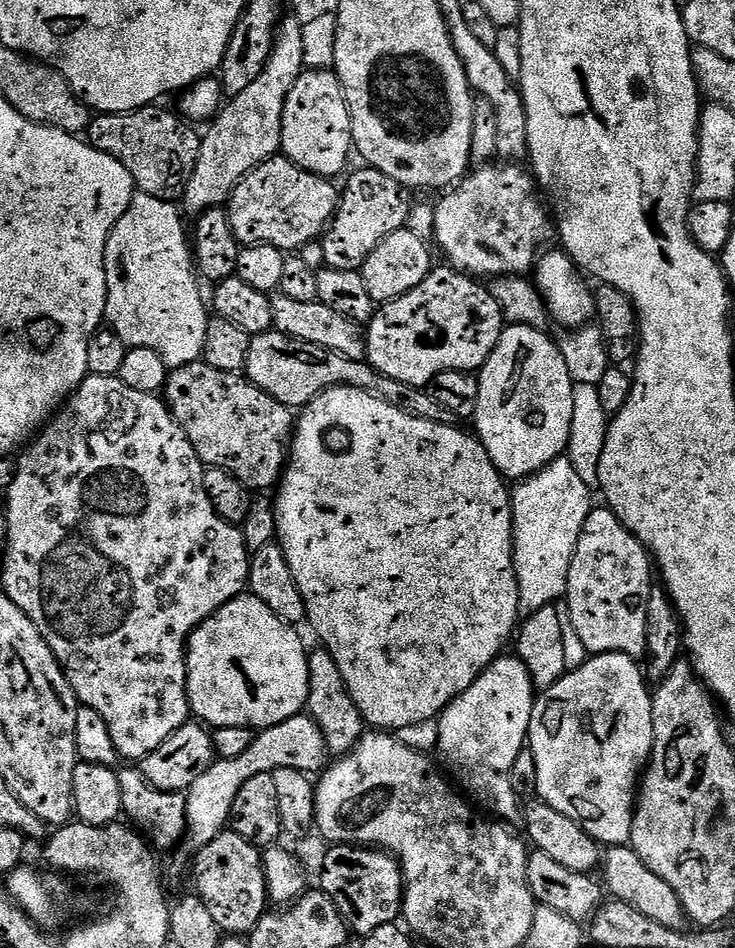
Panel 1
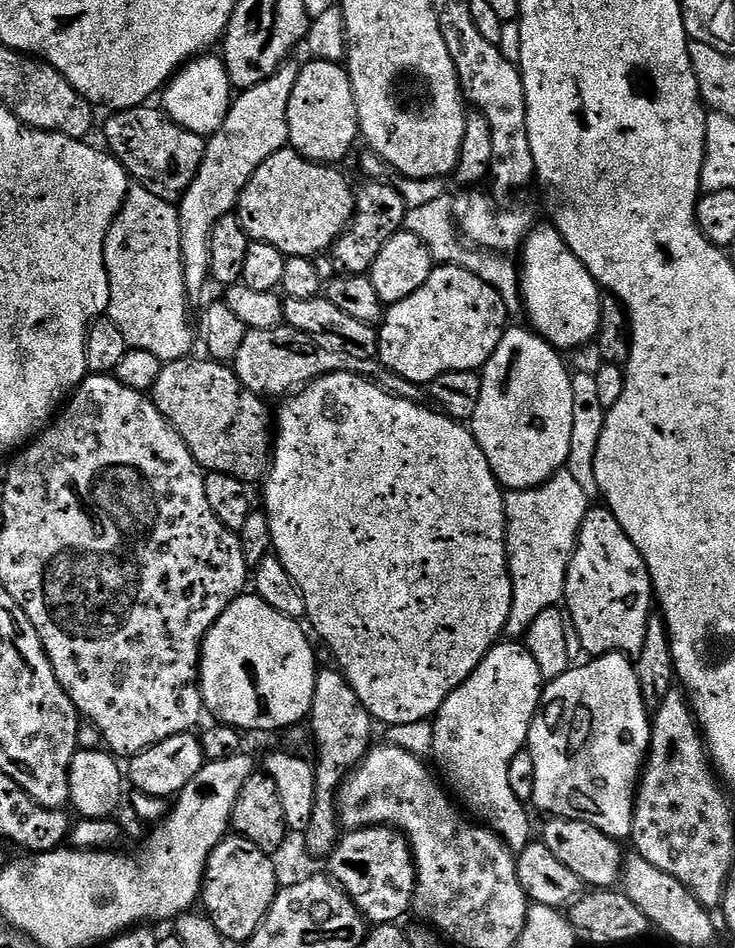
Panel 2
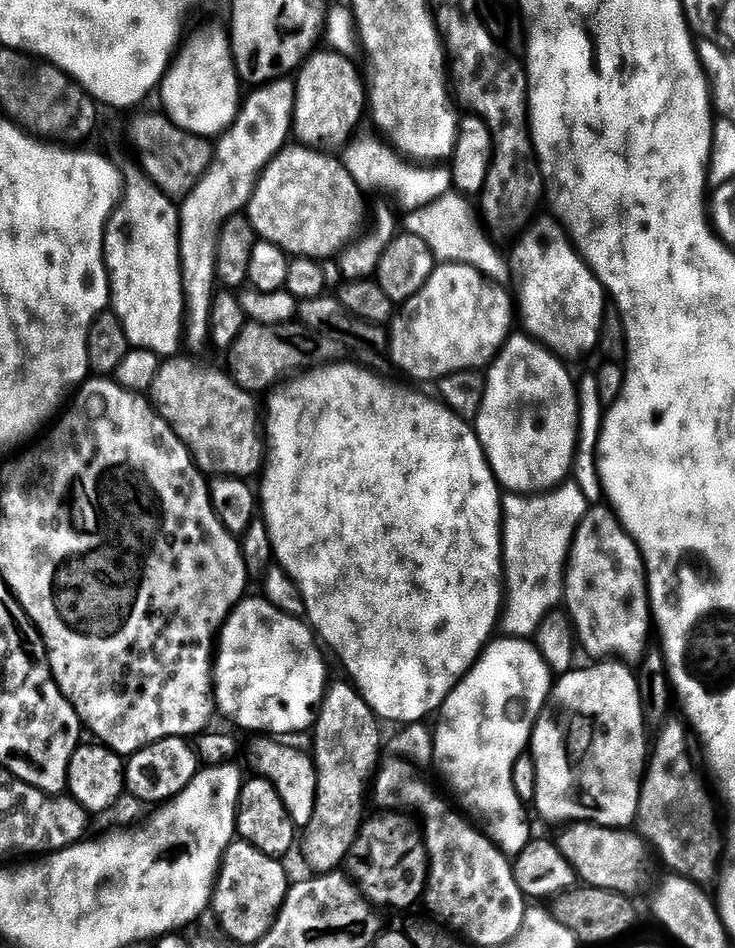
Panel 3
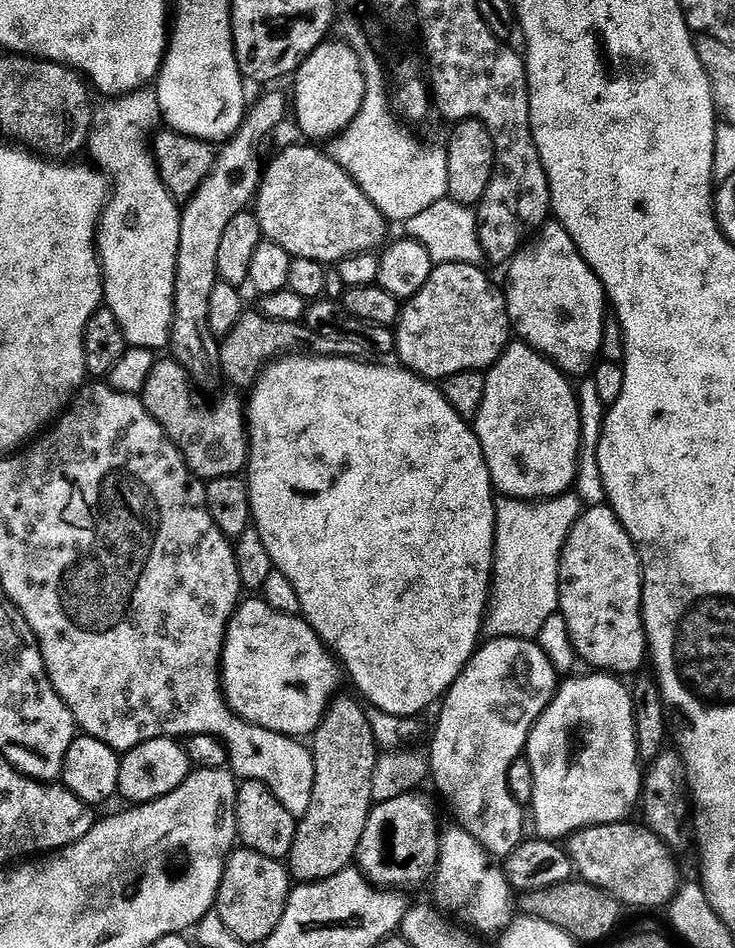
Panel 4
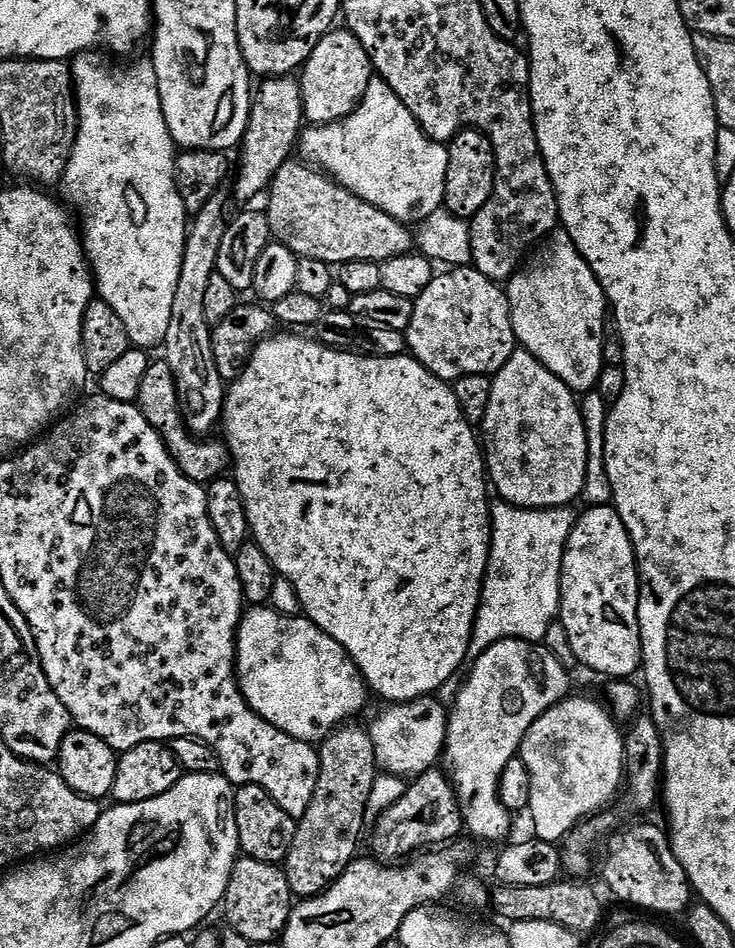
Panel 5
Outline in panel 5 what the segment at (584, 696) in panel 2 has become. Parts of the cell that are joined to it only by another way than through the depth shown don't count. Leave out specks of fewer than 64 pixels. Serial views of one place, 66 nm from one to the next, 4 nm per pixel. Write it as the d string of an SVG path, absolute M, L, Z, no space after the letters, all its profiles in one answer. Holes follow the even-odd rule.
M569 695L550 710L543 712L524 735L524 743L520 746L518 756L526 762L526 770L530 770L530 802L527 815L532 816L532 824L536 827L535 839L563 841L577 824L587 820L589 816L605 811L621 795L622 785L626 780L626 736L622 728L620 732L619 726L616 725L617 717L601 704L588 696Z

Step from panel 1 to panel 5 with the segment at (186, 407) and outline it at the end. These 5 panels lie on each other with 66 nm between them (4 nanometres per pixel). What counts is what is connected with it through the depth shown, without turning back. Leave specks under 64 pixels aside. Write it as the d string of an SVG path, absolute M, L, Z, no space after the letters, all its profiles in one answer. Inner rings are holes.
M162 358L153 359L149 363L146 375L142 378L142 387L138 390L136 404L142 410L146 422L150 422L150 426L154 426L154 430L158 430L170 458L174 458L178 470L182 470L182 474L186 474L186 478L190 478L195 484L207 486L213 480L221 479L229 471L230 453L227 443L208 444L212 442L205 442L203 439L193 436L192 431L186 426L184 412L180 408L174 374Z

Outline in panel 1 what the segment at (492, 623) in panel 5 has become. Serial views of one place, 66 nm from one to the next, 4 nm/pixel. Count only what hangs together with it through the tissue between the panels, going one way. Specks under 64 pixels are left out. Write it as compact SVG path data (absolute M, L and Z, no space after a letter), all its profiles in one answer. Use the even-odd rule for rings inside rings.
M561 458L511 489L512 561L518 578L520 611L531 614L555 605L568 595L570 562L582 534L582 526L594 507L593 493L578 478L574 466Z

